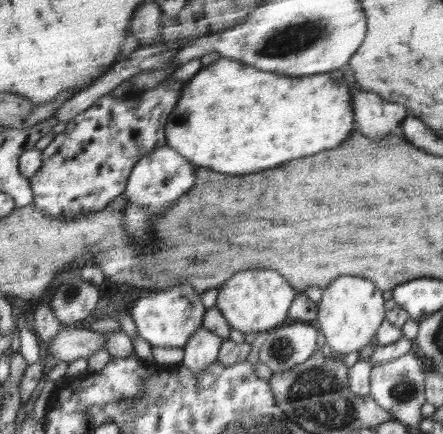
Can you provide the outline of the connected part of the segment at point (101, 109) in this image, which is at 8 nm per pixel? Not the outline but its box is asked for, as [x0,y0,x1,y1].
[30,80,186,220]

